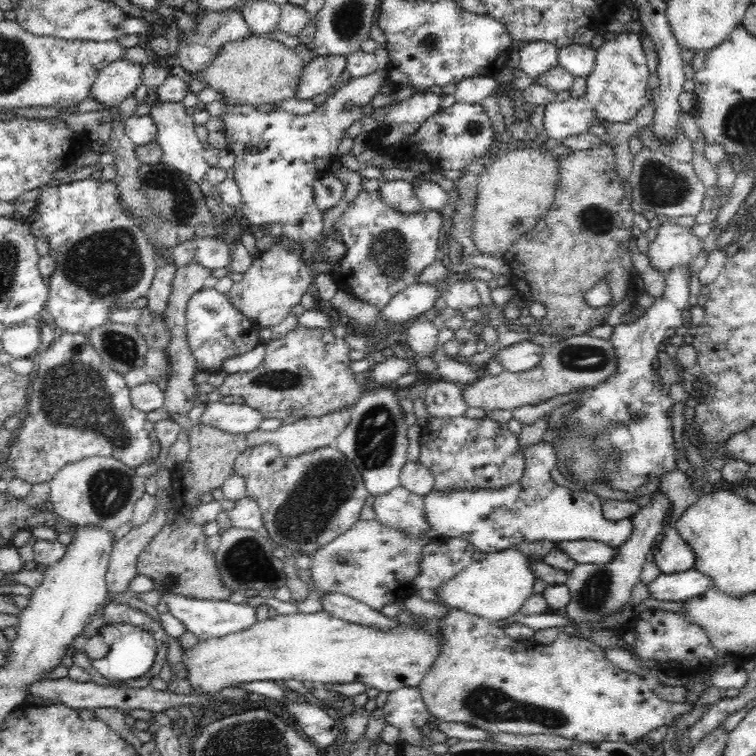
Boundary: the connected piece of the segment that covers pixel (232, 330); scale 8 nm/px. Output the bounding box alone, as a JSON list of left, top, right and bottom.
[185,284,260,373]

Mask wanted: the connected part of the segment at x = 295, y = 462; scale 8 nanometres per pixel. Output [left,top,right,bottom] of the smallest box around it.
[234,444,368,554]

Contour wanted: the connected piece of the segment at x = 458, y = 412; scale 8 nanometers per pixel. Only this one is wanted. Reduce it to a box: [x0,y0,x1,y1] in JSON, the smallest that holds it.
[425,381,468,418]

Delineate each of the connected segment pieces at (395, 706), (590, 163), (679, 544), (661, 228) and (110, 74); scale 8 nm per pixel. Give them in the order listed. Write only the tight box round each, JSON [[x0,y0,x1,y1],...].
[[383,687,432,746],[502,143,635,339],[653,525,695,574],[647,222,703,272],[90,58,142,108]]

